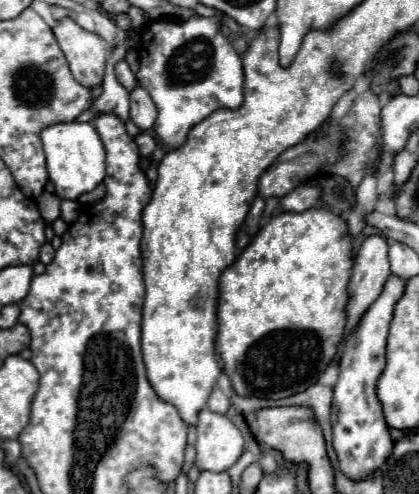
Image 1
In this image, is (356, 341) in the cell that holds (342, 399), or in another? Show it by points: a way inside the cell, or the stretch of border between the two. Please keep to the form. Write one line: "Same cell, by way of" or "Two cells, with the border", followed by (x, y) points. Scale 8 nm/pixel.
Same cell, by way of (341, 390), (353, 379)

